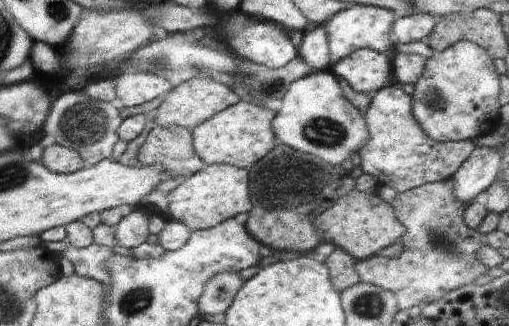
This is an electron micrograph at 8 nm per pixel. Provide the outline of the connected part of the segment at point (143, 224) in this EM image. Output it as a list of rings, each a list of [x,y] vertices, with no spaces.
[[[134,210],[124,216],[115,226],[118,243],[126,249],[138,247],[148,242],[152,234],[149,232],[149,216],[144,210]]]

